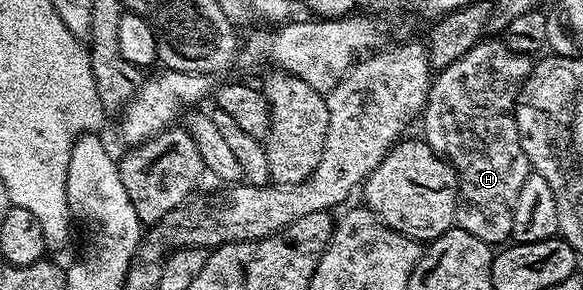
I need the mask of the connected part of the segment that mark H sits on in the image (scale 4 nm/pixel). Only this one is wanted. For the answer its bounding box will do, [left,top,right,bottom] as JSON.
[420,39,534,247]

